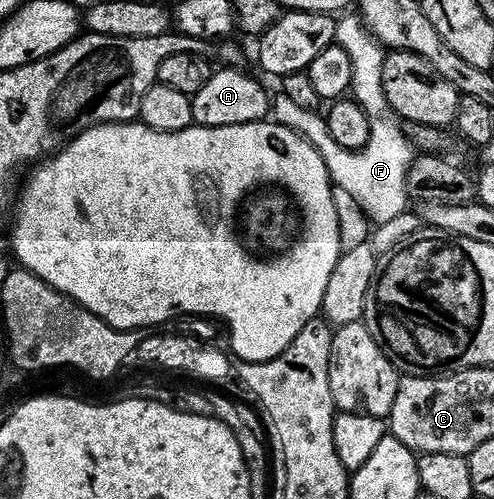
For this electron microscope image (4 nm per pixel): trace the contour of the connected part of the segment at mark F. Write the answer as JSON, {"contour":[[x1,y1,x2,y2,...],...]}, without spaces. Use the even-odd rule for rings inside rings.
{"contour":[[372,89,366,98,366,110,368,118,372,120,370,141,365,147,351,151,330,137,330,129,323,114,301,109,299,105,294,105,294,101,283,97,273,98,270,103,270,115,275,122,296,131,310,145,314,145,333,184,348,190,373,224,388,223,391,219,398,218,403,213,404,206,410,203,406,177,414,158,414,147,405,128,400,128,401,124,393,118,394,112,381,91]]}

